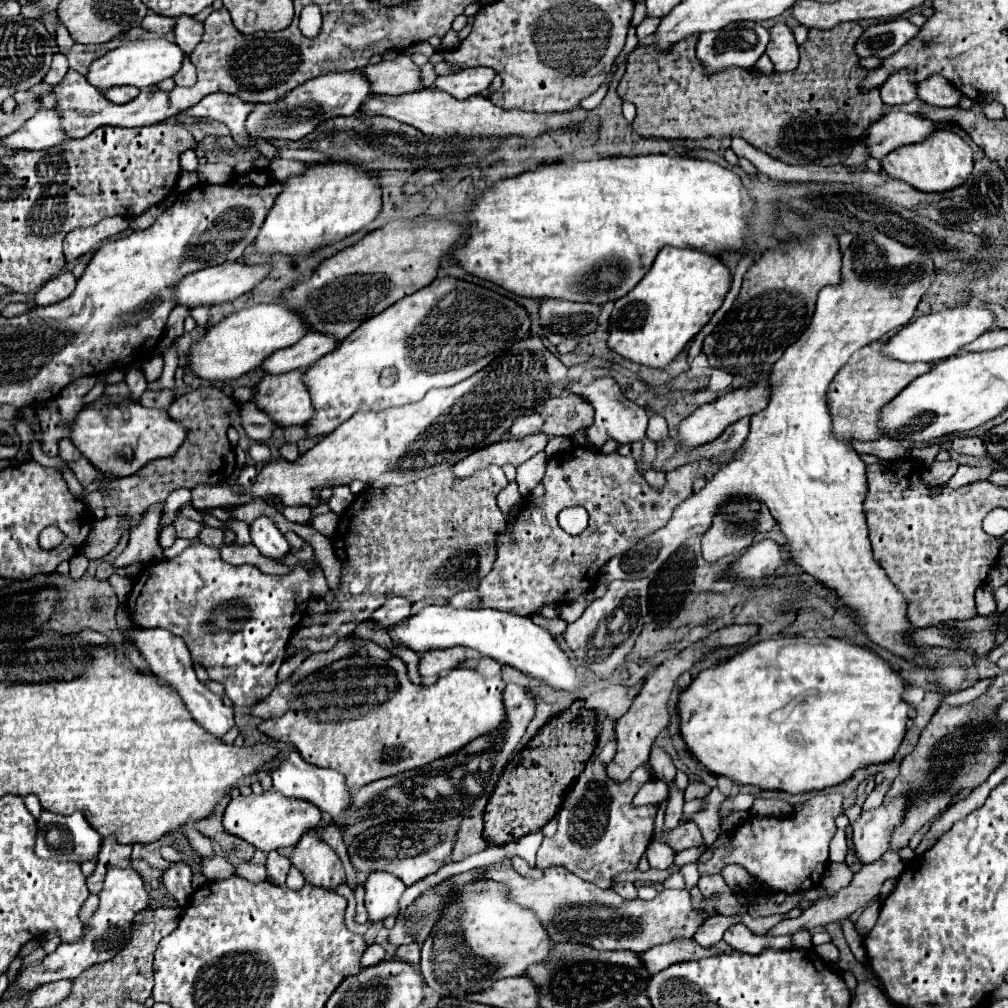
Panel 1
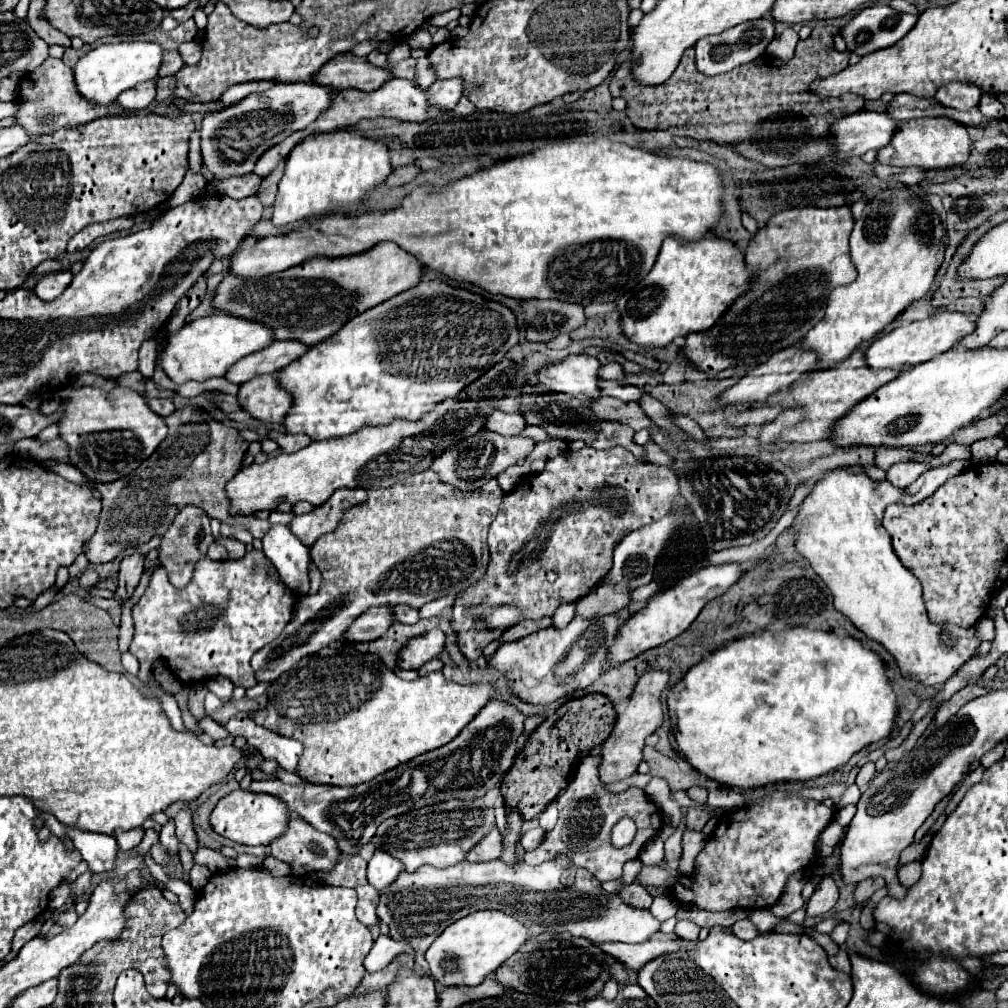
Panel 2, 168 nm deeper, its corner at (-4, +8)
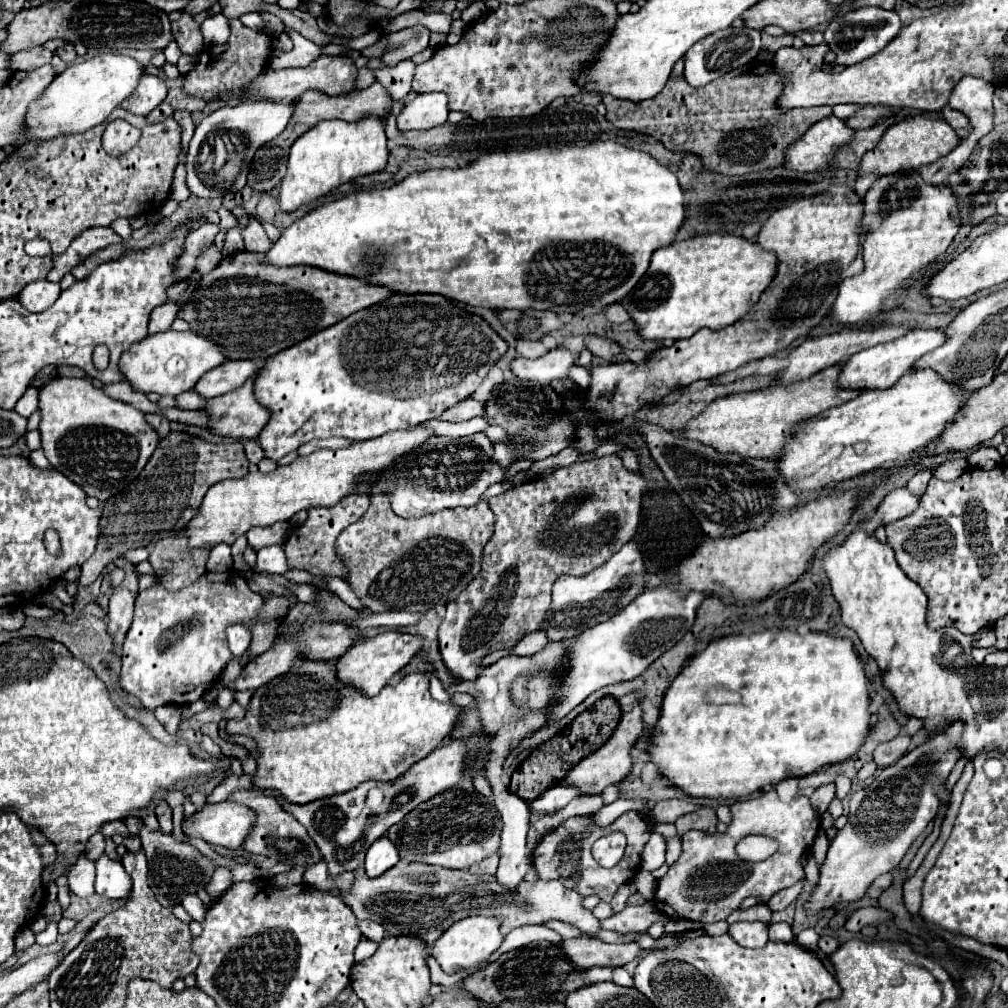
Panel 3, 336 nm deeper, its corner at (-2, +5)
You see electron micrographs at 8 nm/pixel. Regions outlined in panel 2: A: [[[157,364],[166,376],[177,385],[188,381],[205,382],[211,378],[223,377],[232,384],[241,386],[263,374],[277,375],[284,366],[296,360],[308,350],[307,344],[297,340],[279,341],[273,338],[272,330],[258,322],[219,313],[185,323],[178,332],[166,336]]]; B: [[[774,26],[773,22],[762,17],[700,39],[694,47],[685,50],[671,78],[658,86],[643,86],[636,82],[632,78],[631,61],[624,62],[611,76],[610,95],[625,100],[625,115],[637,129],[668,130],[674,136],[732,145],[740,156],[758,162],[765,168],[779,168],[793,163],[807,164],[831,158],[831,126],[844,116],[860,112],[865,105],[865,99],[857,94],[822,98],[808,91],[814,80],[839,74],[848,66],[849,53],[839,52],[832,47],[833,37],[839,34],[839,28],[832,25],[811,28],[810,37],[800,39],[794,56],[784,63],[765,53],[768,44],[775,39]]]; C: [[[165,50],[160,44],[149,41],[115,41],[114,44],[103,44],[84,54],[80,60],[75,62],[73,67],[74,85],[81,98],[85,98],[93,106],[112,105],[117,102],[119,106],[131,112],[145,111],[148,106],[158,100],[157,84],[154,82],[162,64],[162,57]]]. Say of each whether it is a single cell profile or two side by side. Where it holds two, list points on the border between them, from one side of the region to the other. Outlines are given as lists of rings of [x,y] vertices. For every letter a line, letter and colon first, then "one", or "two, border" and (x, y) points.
A: two, border (275, 340), (272, 340), (263, 348), (241, 357), (225, 372), (224, 376)
B: two, border (693, 47), (695, 67), (708, 76), (726, 72), (752, 61), (764, 52)
C: two, border (153, 80), (148, 79), (126, 89), (116, 98), (117, 101)

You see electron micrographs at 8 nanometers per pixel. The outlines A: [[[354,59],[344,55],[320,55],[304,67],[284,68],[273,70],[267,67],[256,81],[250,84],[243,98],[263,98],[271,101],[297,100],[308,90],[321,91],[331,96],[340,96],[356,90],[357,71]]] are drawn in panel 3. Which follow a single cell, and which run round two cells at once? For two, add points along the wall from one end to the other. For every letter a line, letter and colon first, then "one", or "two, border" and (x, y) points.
A: one

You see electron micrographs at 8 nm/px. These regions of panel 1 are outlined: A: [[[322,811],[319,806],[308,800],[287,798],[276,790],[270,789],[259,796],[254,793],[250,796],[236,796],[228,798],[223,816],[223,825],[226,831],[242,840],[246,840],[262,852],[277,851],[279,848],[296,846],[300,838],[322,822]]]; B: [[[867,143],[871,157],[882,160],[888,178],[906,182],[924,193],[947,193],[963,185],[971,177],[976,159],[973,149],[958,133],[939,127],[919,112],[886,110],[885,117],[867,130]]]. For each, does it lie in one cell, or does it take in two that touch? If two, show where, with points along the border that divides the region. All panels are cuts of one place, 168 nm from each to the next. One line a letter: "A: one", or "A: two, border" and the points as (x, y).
A: one
B: two, border (939, 127), (925, 140), (896, 147), (881, 159)

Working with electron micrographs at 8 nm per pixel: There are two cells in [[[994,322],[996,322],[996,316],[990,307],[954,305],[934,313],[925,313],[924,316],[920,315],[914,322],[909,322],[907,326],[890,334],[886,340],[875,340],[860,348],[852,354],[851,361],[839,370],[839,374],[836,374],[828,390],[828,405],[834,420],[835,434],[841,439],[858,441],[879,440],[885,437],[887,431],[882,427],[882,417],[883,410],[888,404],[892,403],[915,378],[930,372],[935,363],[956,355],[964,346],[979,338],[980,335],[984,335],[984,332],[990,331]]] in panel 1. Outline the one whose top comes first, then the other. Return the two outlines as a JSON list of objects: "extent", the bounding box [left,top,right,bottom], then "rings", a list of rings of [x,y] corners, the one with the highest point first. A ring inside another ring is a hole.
[{"extent":[884,305,996,363],"rings":[[[954,305],[934,313],[920,315],[914,322],[890,334],[885,340],[884,353],[902,362],[938,363],[959,353],[964,346],[990,331],[996,316],[990,307],[978,305]]]},{"extent":[828,340,935,440],"rings":[[[875,340],[852,354],[851,361],[839,370],[828,390],[828,405],[834,420],[835,434],[841,439],[879,440],[887,431],[882,427],[883,410],[915,378],[930,372],[935,363],[902,362],[884,353],[885,340]]]}]

